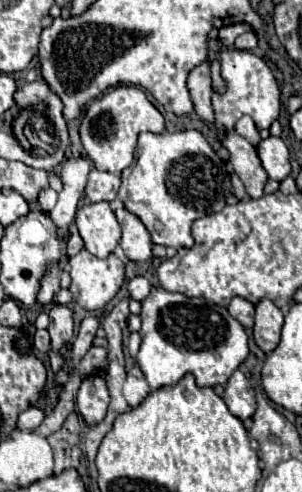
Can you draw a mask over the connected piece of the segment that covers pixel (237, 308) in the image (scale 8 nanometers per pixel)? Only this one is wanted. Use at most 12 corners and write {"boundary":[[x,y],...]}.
{"boundary":[[234,297],[228,313],[244,327],[254,325],[254,305]]}

